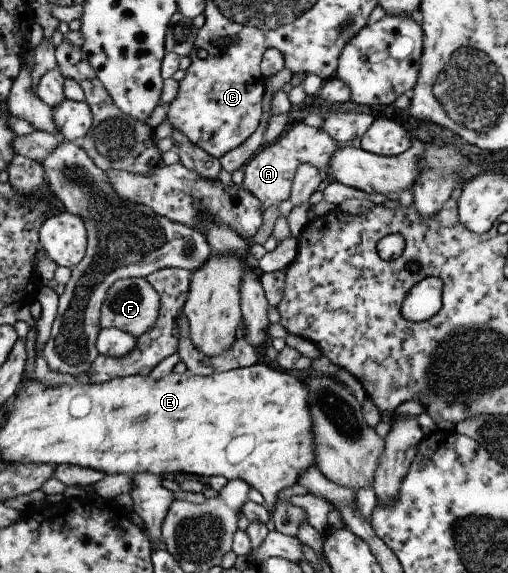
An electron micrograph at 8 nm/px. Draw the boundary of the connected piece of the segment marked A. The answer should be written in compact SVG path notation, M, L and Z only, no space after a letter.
M296 123L295 127L288 130L282 137L270 139L268 145L264 145L262 149L254 155L243 168L244 178L240 187L249 190L260 200L263 208L269 206L279 206L281 202L288 201L292 191L291 183L294 180L297 168L304 163L310 163L315 166L320 174L324 174L325 182L334 181L329 176L327 170L330 157L338 147L341 147L338 141L335 141L326 131L320 127L309 127L304 123Z

